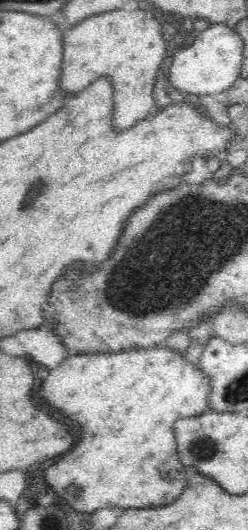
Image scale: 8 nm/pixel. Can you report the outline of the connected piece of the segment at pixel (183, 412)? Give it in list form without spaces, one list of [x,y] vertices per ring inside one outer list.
[[[167,344],[162,346],[154,346],[152,348],[138,348],[138,350],[128,350],[128,352],[116,352],[116,354],[76,354],[66,357],[56,370],[50,372],[50,376],[46,378],[46,382],[40,388],[40,396],[44,396],[44,402],[48,406],[52,406],[56,412],[64,414],[70,422],[76,422],[78,432],[80,432],[80,440],[74,446],[74,450],[70,454],[66,454],[58,464],[54,464],[52,468],[48,468],[46,472],[46,482],[48,486],[52,486],[58,492],[59,500],[62,500],[78,512],[95,513],[102,507],[120,507],[122,510],[129,508],[157,507],[160,505],[170,504],[174,502],[182,494],[189,481],[189,471],[180,457],[176,446],[176,435],[174,435],[174,424],[182,418],[190,418],[190,416],[202,415],[207,411],[208,398],[212,392],[210,385],[210,377],[200,371],[200,367],[192,361],[186,359],[186,353],[179,354],[176,350],[171,350]]]

